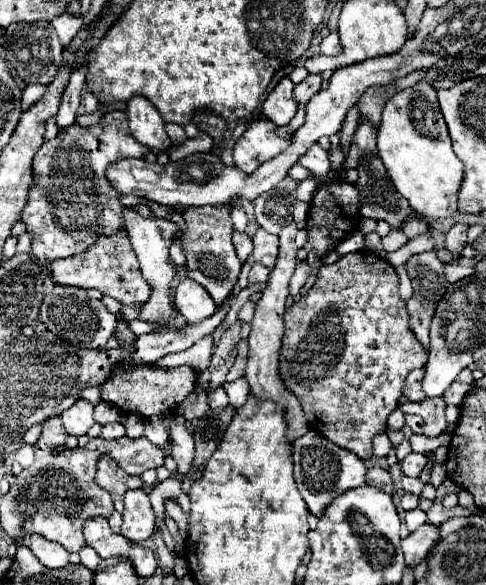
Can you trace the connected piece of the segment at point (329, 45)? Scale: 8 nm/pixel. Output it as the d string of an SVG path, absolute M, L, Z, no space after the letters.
M330 31L330 35L326 39L322 39L320 53L324 53L324 55L340 53L340 41L338 41L338 33L336 31Z

